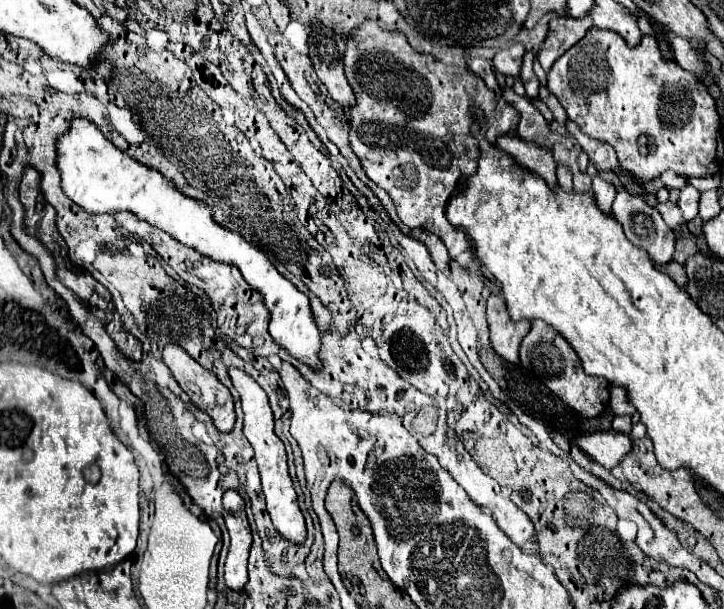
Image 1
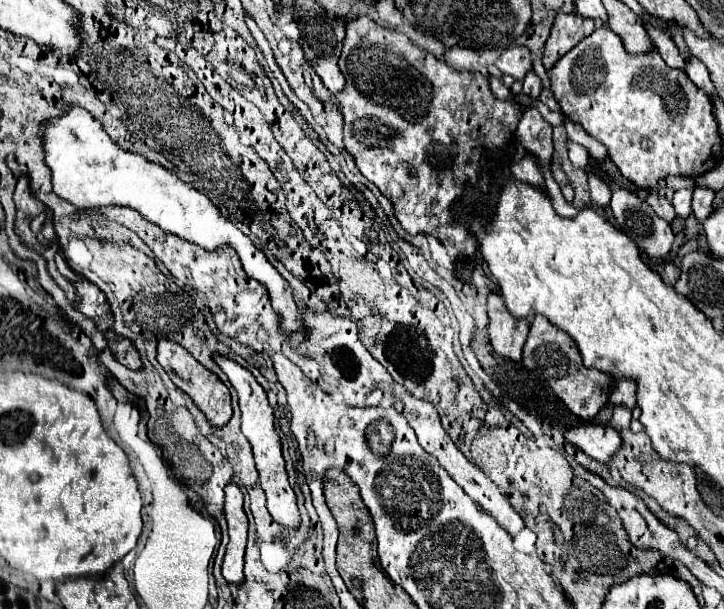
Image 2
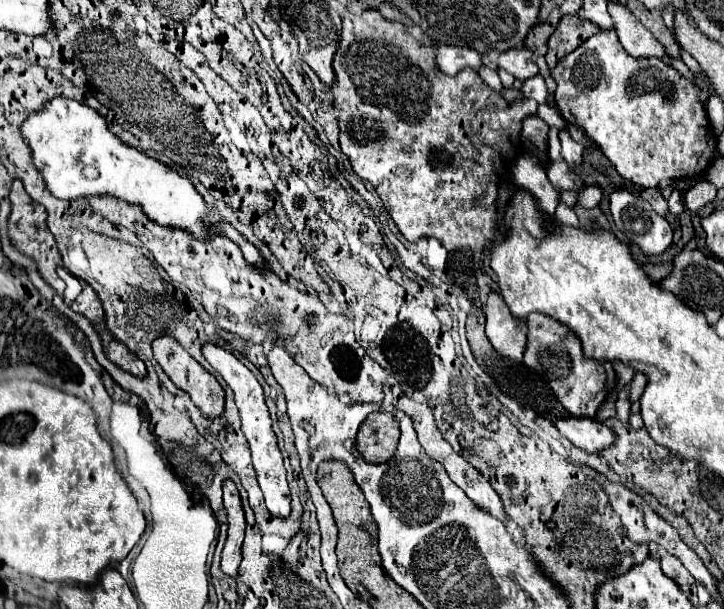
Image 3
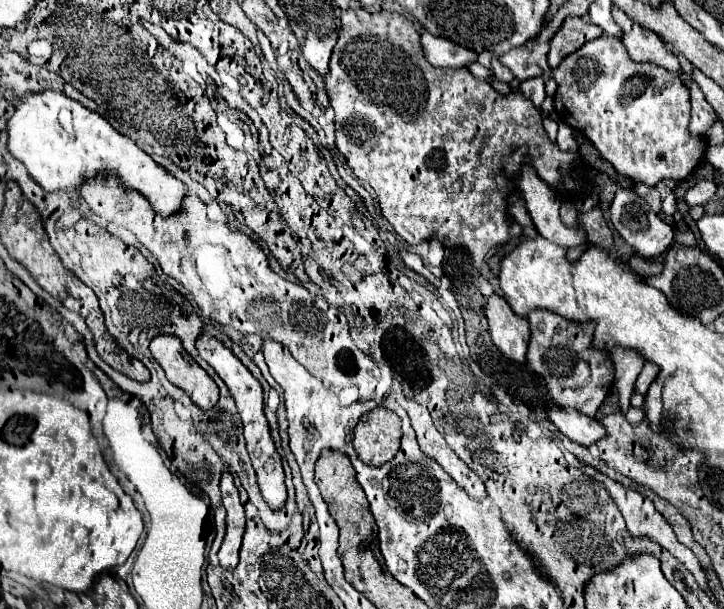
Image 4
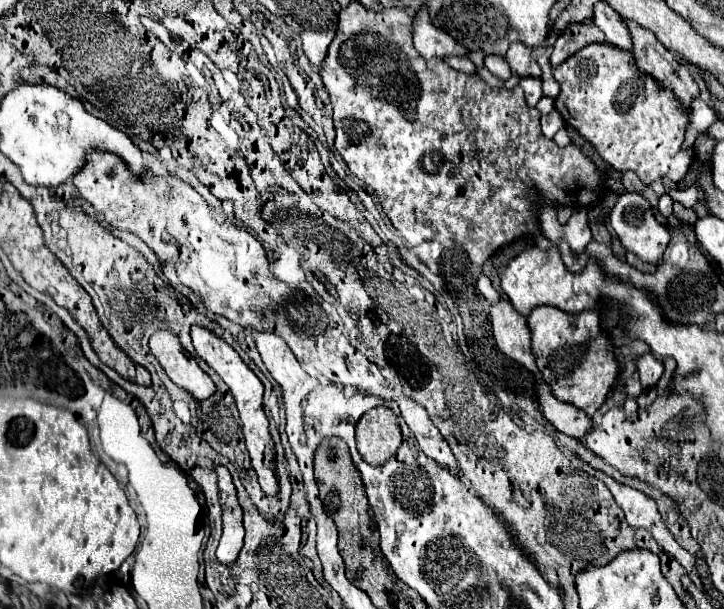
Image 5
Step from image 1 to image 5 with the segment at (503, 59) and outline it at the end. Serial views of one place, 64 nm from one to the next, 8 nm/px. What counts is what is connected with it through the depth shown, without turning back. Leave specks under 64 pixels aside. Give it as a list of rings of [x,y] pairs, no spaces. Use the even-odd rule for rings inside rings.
[[[516,42],[516,44],[510,46],[510,50],[504,56],[510,64],[510,70],[514,74],[518,74],[520,78],[526,78],[526,76],[536,76],[538,78],[540,76],[540,66],[530,58],[530,52],[532,52],[532,48]]]

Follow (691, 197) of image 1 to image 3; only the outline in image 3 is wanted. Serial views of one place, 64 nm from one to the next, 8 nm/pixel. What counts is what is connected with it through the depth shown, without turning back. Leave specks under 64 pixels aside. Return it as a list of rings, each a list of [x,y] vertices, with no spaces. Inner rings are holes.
[[[674,190],[668,198],[668,206],[670,206],[670,212],[672,214],[682,214],[686,210],[686,200],[684,200],[684,194],[680,190]]]

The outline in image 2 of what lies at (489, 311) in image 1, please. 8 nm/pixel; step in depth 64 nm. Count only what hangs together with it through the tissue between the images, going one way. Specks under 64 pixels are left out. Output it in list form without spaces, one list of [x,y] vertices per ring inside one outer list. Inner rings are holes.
[[[492,292],[488,296],[488,336],[492,348],[508,360],[520,362],[522,356],[522,346],[528,336],[528,322],[526,320],[516,320],[508,310],[500,294]]]

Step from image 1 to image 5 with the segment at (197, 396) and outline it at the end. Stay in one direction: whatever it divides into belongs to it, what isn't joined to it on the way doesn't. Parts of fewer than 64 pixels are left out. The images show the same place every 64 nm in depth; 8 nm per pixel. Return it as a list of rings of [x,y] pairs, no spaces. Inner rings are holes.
[[[156,332],[150,338],[150,352],[166,370],[168,378],[192,394],[198,402],[208,400],[216,388],[212,378],[196,364],[196,360],[180,344],[172,332]]]

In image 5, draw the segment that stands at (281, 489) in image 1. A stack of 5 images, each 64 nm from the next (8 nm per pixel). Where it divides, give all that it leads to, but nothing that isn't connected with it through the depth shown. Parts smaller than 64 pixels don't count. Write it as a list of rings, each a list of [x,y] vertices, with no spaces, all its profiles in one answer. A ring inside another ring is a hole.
[[[194,326],[192,328],[192,342],[194,342],[194,348],[196,348],[198,356],[204,358],[208,362],[208,366],[214,368],[218,372],[218,376],[228,384],[228,388],[230,388],[230,392],[232,392],[232,396],[236,400],[238,412],[240,412],[242,432],[244,432],[244,438],[246,438],[246,448],[248,448],[252,466],[254,466],[254,470],[258,474],[258,482],[262,486],[262,492],[266,496],[276,496],[278,490],[280,490],[278,476],[276,476],[276,464],[274,464],[276,462],[276,450],[274,450],[274,442],[272,442],[270,432],[268,432],[268,418],[266,418],[266,414],[262,410],[262,392],[264,392],[262,382],[242,362],[242,358],[234,350],[224,340],[214,336],[210,330]]]

